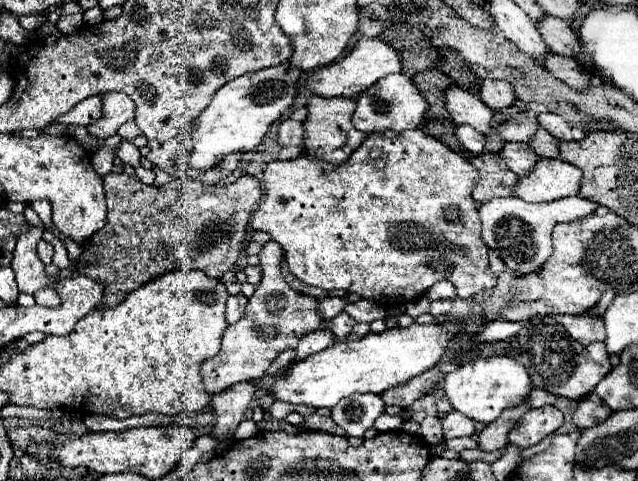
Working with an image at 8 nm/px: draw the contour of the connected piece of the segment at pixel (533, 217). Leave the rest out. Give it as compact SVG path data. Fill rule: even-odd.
M516 196L492 198L492 202L484 202L478 208L478 216L482 222L482 240L490 250L494 250L508 264L508 268L514 274L530 274L540 270L540 266L552 254L550 232L554 224L582 220L584 216L592 214L596 208L598 208L596 202L590 202L580 196L560 198L548 204L530 204Z

